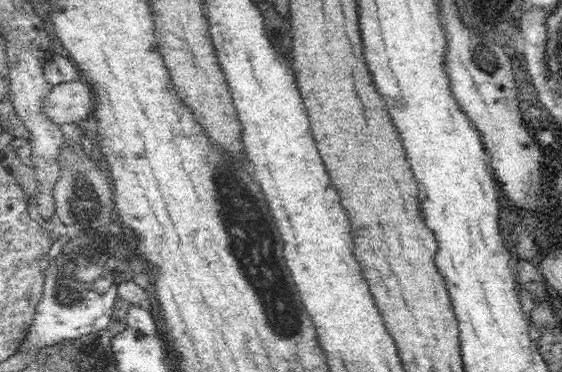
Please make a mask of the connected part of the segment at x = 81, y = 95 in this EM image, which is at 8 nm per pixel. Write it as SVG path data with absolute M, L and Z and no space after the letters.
M82 79L53 86L42 100L40 111L53 124L82 124L93 112L94 94Z

